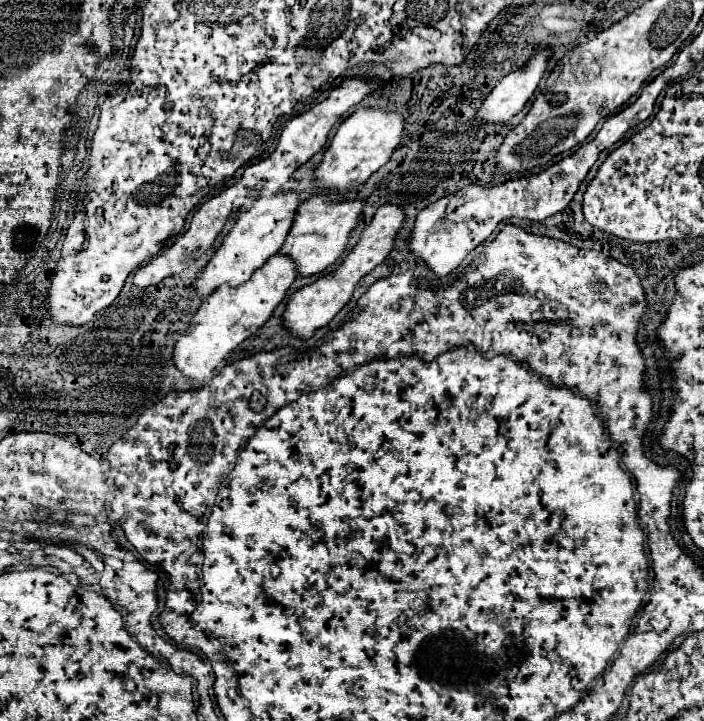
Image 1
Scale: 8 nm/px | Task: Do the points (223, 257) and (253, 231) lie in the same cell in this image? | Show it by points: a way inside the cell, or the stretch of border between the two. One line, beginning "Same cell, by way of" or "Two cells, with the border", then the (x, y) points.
Same cell, by way of (239, 246)

